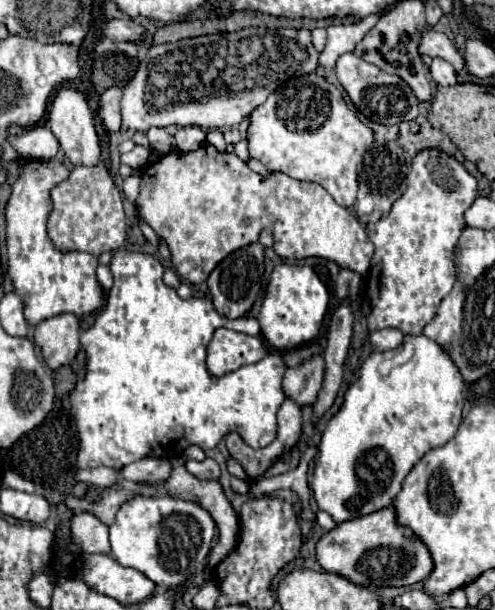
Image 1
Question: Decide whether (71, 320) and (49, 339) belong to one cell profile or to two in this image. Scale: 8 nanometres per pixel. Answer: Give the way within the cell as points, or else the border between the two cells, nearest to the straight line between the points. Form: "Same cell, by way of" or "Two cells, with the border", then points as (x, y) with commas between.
Same cell, by way of (55, 323)

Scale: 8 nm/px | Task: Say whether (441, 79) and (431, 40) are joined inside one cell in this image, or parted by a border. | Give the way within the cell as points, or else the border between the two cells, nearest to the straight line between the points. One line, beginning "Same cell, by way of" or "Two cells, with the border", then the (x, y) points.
Two cells, with the border (433, 58), (441, 57), (442, 59), (449, 61), (457, 69), (458, 72)

